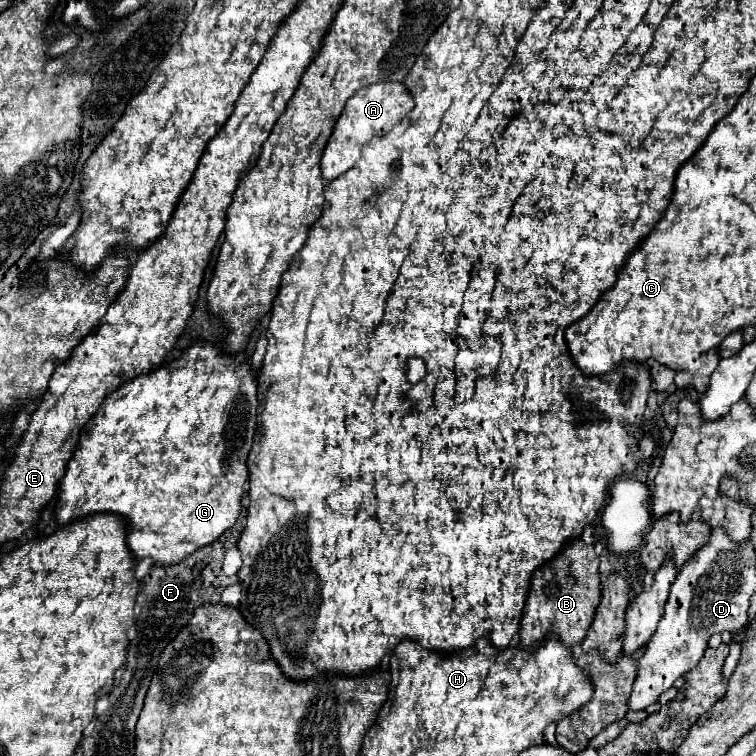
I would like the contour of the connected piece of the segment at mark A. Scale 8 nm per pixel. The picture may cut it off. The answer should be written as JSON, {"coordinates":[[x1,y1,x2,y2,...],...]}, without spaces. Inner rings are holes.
{"coordinates":[[380,82,380,84,370,84,368,88,358,90,348,102,344,112,334,124,334,132,324,148,322,154,322,176,324,180,334,180,346,170,350,170,356,160,360,158,362,148,374,138,374,136,384,136,388,130,392,130,402,118,414,108,414,98,410,96,408,88,402,82]]}

